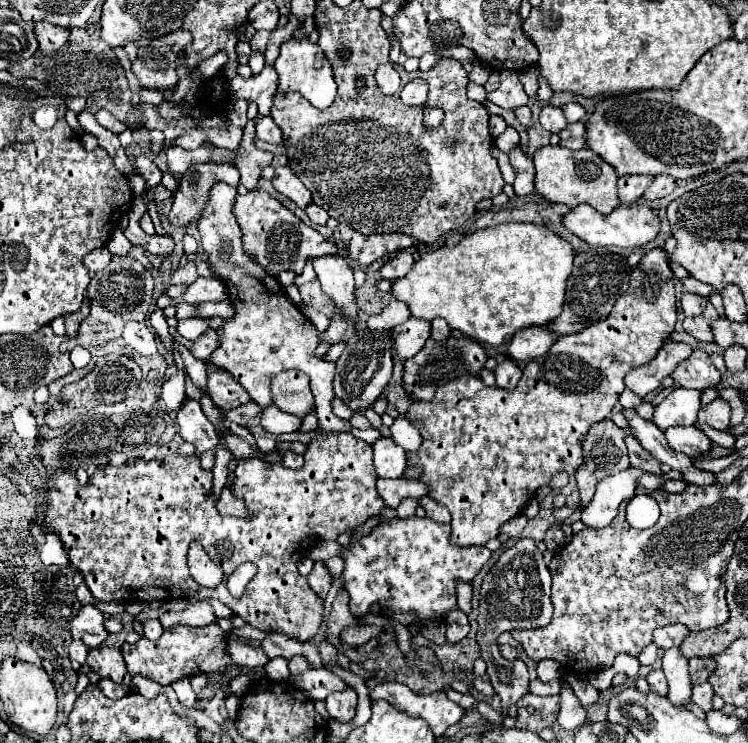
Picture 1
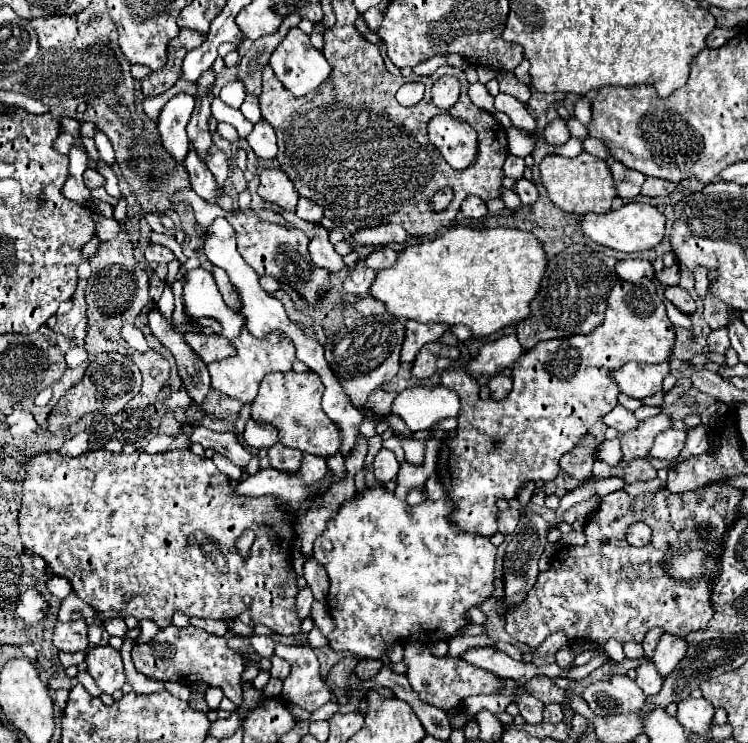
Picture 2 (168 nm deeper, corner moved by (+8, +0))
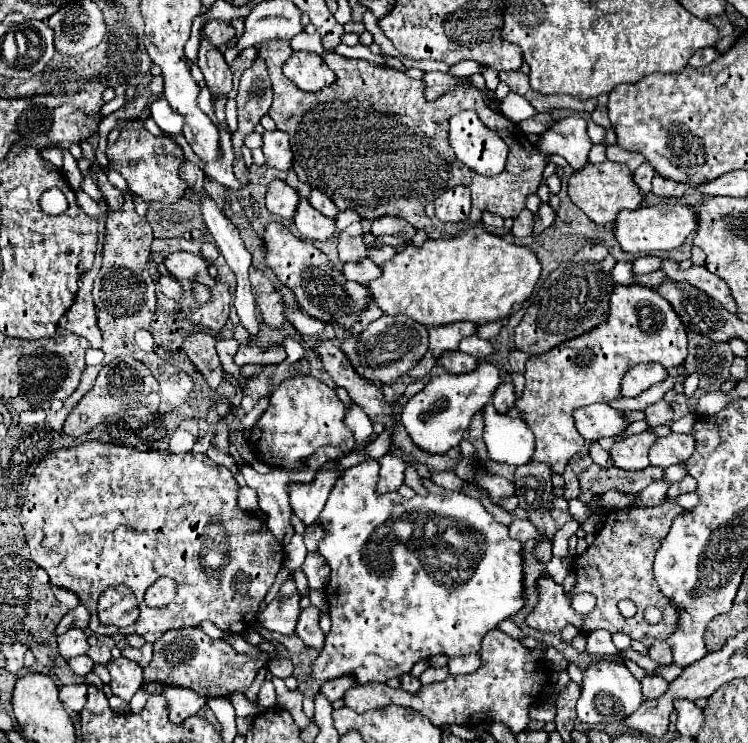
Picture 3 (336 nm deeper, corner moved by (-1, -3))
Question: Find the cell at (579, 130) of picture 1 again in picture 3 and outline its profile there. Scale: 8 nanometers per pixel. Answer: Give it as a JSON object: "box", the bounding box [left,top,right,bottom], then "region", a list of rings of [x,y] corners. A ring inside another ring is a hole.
{"box":[590,102,610,128],"region":[[[600,102],[600,104],[594,108],[594,112],[592,112],[590,116],[592,116],[592,120],[594,120],[598,126],[602,126],[602,128],[610,128],[610,120],[608,120],[606,104],[604,104],[604,102]]]}

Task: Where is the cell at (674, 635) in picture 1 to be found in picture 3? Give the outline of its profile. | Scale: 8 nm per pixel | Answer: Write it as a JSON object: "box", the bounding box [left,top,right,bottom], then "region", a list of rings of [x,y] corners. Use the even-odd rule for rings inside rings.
{"box":[650,640,672,664],"region":[[[656,640],[652,646],[650,646],[650,658],[658,664],[670,664],[672,662],[672,652],[670,652],[670,646],[664,642],[664,640]]]}

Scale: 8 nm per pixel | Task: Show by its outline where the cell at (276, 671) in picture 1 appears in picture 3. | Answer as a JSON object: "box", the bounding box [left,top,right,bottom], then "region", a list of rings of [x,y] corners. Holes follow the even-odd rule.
{"box":[258,680,276,708],"region":[[[264,680],[260,694],[258,694],[258,704],[264,708],[272,708],[276,704],[276,694],[274,694],[274,686],[270,680]]]}

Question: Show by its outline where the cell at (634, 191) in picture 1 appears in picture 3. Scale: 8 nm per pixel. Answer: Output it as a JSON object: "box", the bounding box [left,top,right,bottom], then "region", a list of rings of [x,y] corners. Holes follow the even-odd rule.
{"box":[634,164,654,194],"region":[[[642,164],[642,166],[638,166],[636,170],[634,170],[634,182],[636,182],[636,186],[640,188],[640,192],[642,194],[646,194],[646,192],[650,192],[650,182],[652,182],[652,178],[654,178],[654,170],[650,168],[650,164]]]}

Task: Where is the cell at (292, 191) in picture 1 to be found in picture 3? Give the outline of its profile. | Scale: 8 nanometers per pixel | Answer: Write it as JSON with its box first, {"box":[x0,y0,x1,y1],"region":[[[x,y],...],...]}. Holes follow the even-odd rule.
{"box":[266,180,298,218],"region":[[[272,180],[266,192],[266,208],[280,218],[292,218],[296,206],[298,206],[298,192],[284,180]]]}

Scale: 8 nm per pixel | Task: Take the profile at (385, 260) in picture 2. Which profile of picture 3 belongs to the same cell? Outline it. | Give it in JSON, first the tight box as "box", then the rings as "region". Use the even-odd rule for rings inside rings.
{"box":[368,246,396,266],"region":[[[376,246],[376,248],[368,250],[368,258],[378,266],[382,262],[388,262],[390,258],[394,258],[394,254],[396,254],[396,248],[392,248],[392,246]]]}

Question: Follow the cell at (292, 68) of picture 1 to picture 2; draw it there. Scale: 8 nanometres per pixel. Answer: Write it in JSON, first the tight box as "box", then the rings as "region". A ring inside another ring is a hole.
{"box":[269,29,331,97],"region":[[[301,29],[287,33],[283,43],[273,51],[269,65],[283,87],[297,97],[315,91],[331,73],[323,53],[311,45]]]}

